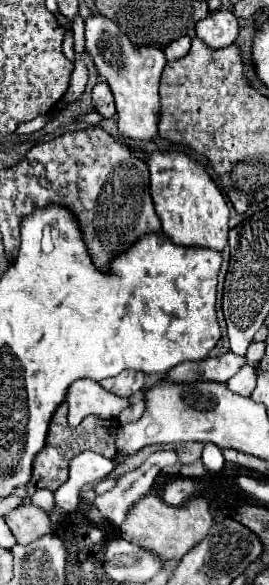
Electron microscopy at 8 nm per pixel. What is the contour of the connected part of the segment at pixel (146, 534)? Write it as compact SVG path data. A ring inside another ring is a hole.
M149 492L143 500L139 500L131 512L127 514L125 522L121 524L121 534L127 542L133 542L163 560L165 568L177 566L179 558L195 548L213 526L213 516L209 512L209 504L203 496L195 496L187 500L183 506L169 506L161 500L157 492Z

